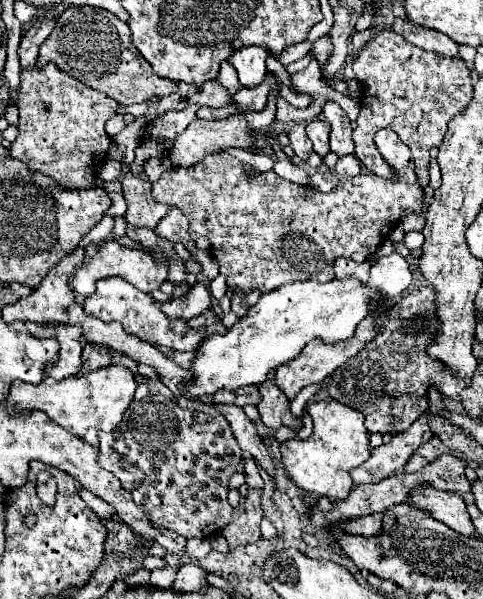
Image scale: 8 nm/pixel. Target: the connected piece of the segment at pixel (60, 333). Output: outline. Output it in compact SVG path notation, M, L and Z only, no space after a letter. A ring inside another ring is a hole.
M27 321L27 329L33 337L53 337L61 345L59 361L45 369L45 375L53 379L73 377L81 369L81 325L37 325Z

